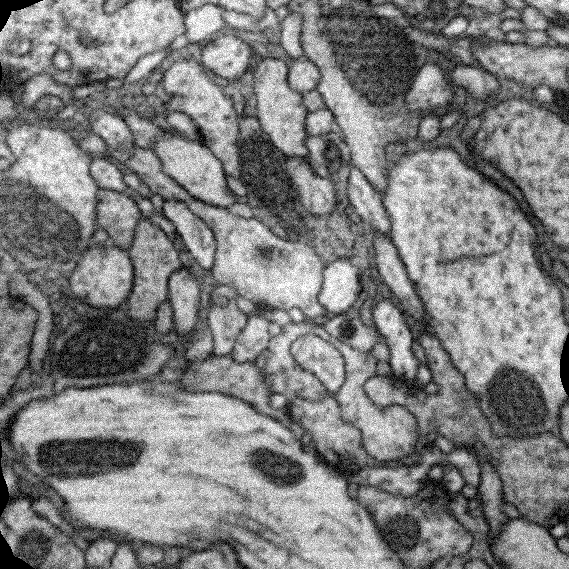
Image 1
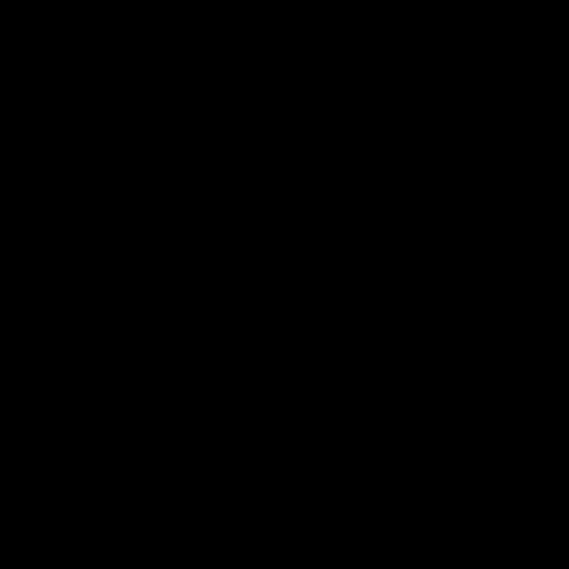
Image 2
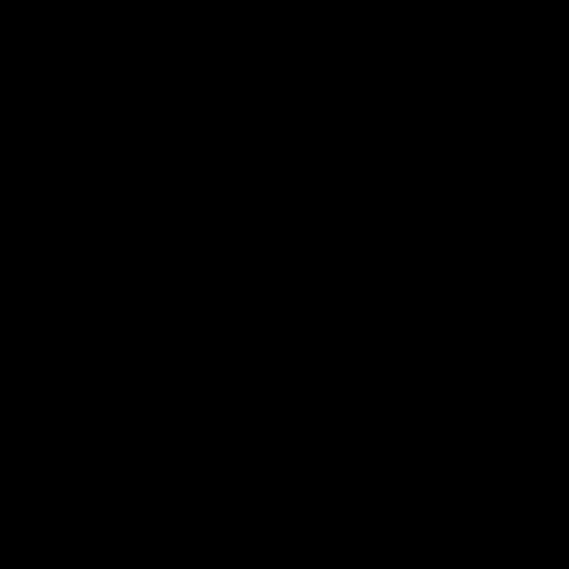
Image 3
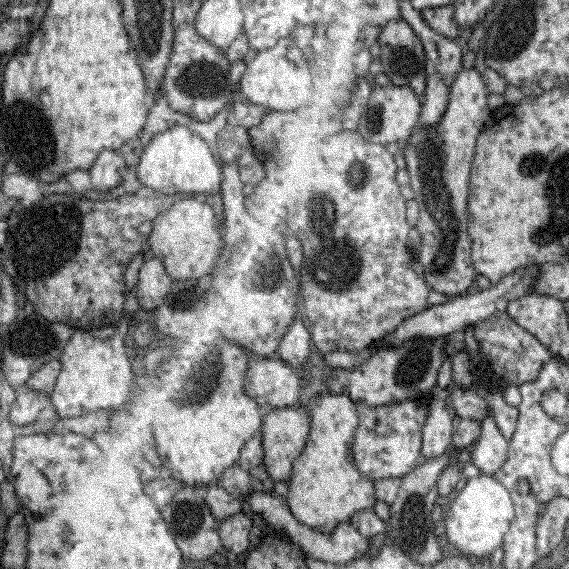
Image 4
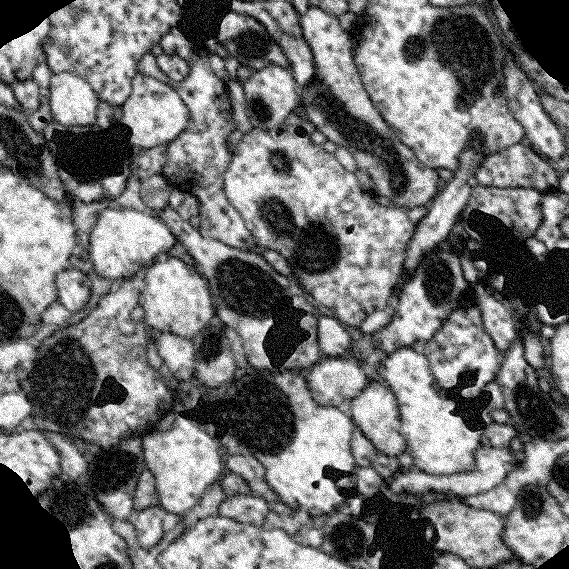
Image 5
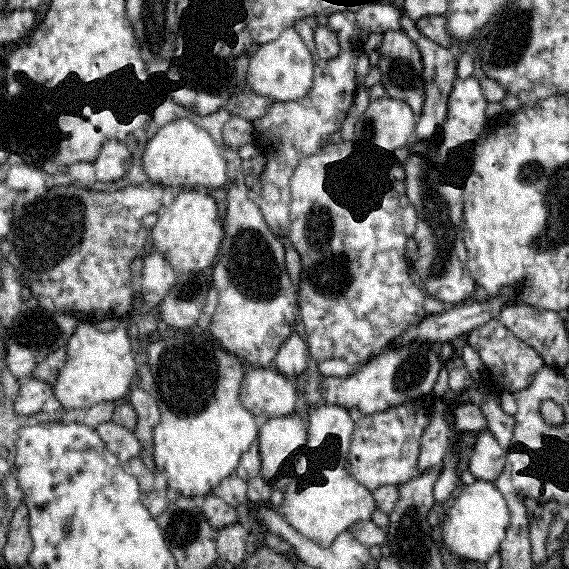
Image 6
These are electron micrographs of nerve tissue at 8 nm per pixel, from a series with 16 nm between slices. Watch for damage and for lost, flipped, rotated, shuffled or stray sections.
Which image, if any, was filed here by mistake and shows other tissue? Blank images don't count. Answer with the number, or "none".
1

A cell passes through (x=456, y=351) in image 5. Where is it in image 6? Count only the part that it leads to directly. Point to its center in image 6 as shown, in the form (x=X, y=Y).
(x=385, y=450)

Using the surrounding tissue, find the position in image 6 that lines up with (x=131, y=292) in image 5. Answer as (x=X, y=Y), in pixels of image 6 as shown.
(x=157, y=199)

